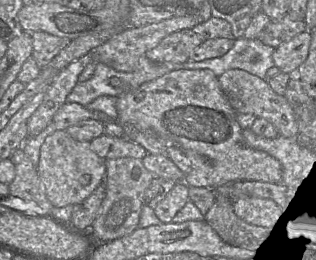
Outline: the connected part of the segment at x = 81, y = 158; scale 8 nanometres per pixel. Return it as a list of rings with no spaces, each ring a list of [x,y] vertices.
[[[55,130],[41,146],[37,172],[50,203],[65,207],[81,203],[94,192],[104,181],[106,165],[92,150],[90,142],[75,140],[65,130]]]

